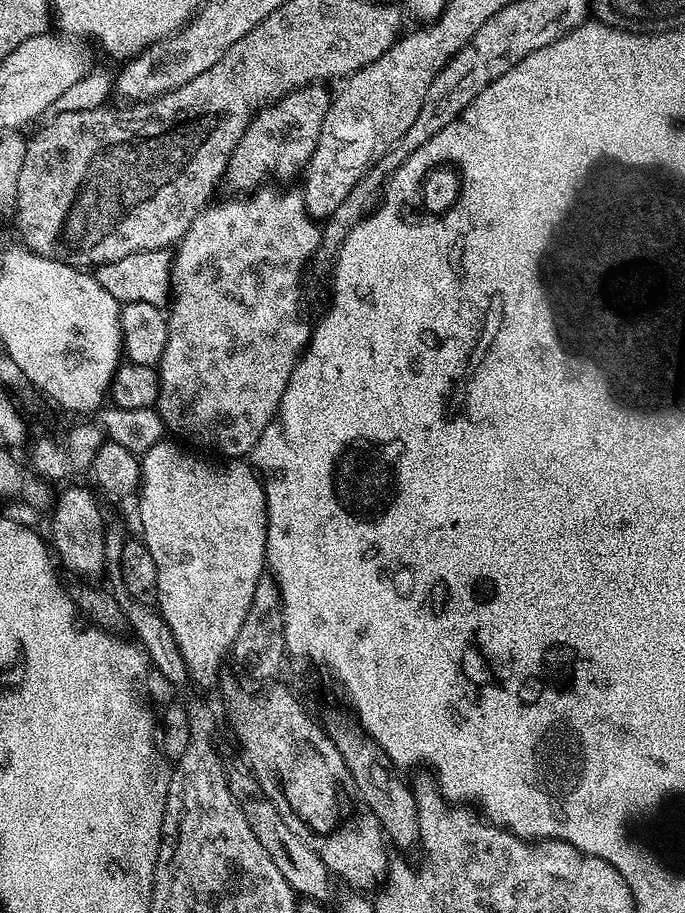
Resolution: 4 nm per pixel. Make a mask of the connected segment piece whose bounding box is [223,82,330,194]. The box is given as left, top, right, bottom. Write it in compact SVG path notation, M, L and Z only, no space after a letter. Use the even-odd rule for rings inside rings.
M320 82L298 88L253 115L224 170L223 183L229 184L233 193L247 194L268 181L292 182L303 173L314 154L314 146L318 146L318 134L328 113L330 92L324 88L327 87Z

